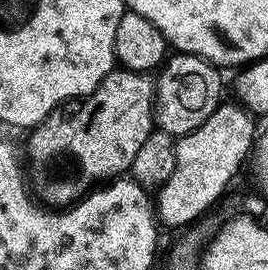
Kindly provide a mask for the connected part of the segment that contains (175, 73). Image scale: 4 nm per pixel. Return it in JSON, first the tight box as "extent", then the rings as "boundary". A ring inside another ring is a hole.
{"extent":[156,53,223,137],"boundary":[[[178,53],[161,68],[161,75],[162,80],[159,78],[156,83],[156,123],[161,130],[163,127],[173,137],[191,135],[223,106],[223,72],[213,63],[207,63],[195,55]]]}

